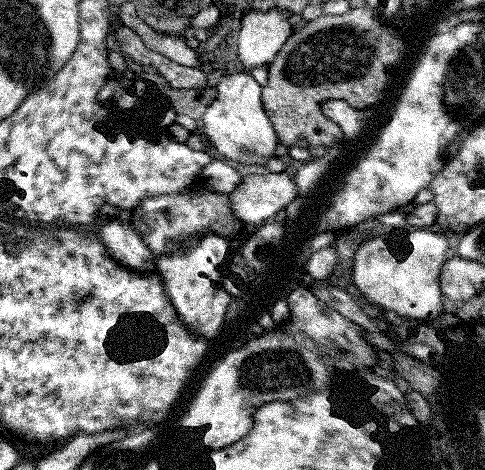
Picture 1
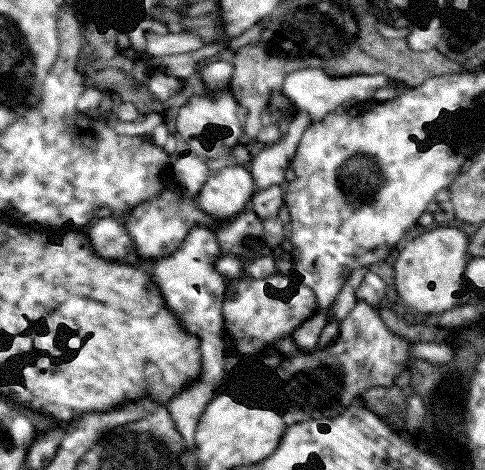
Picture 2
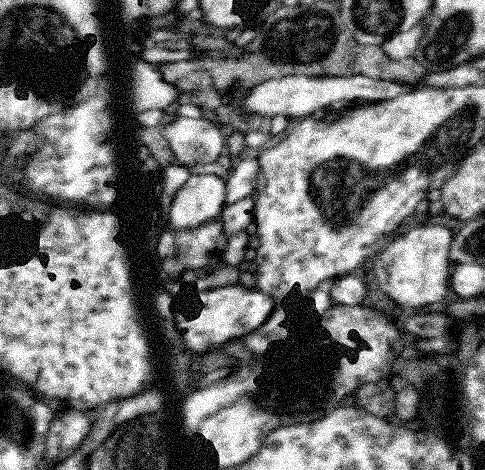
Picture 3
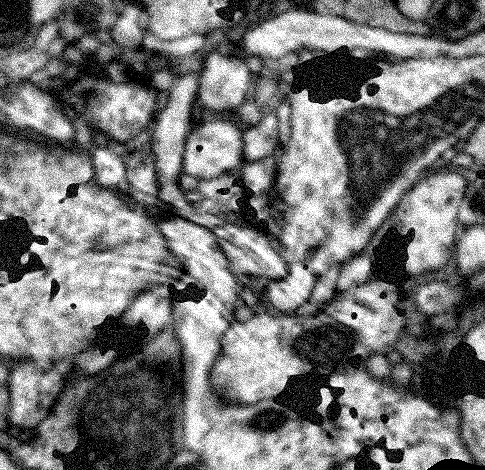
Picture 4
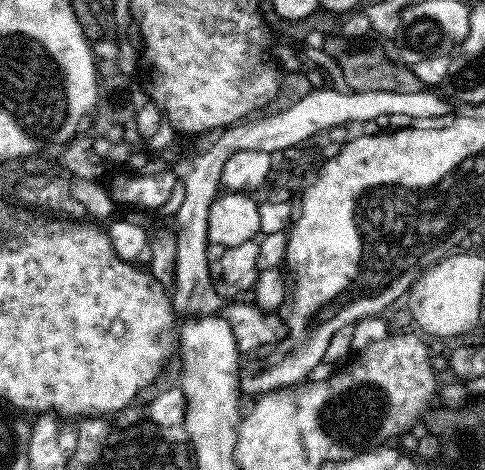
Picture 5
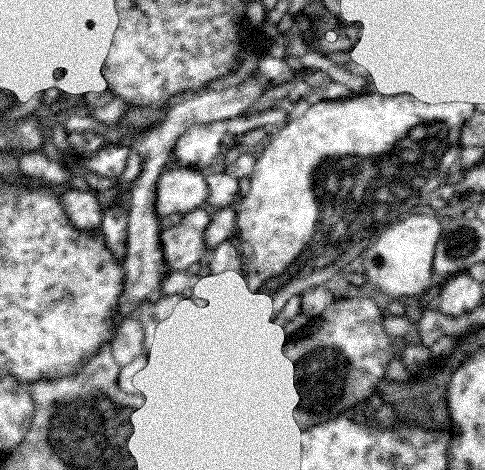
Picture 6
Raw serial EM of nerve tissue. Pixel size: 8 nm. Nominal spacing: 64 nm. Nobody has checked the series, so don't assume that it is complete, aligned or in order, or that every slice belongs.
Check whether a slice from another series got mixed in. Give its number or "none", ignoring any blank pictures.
none

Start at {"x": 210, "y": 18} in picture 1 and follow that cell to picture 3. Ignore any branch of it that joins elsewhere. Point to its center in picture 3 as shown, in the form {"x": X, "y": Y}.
{"x": 190, "y": 4}

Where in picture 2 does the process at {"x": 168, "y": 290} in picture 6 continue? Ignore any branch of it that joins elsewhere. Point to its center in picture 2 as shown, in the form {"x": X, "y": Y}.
{"x": 261, "y": 312}

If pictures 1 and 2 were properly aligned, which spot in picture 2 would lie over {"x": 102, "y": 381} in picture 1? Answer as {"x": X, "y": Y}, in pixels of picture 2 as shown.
{"x": 105, "y": 372}

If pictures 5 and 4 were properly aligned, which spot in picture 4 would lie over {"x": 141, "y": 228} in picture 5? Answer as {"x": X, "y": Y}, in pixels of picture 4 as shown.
{"x": 119, "y": 154}

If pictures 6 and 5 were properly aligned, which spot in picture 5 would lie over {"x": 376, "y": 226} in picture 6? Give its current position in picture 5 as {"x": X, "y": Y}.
{"x": 422, "y": 261}

